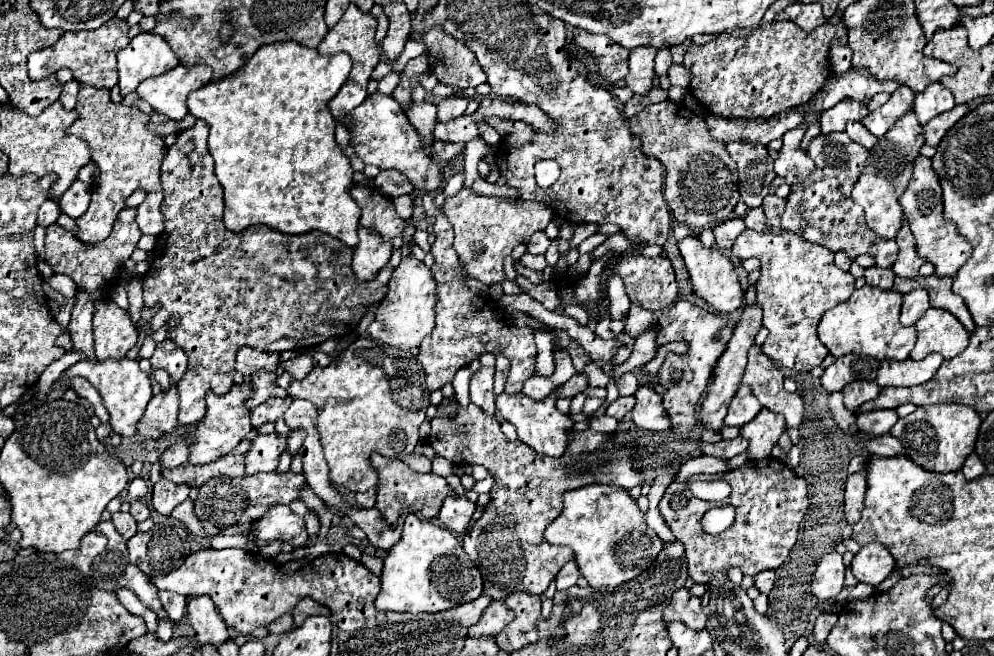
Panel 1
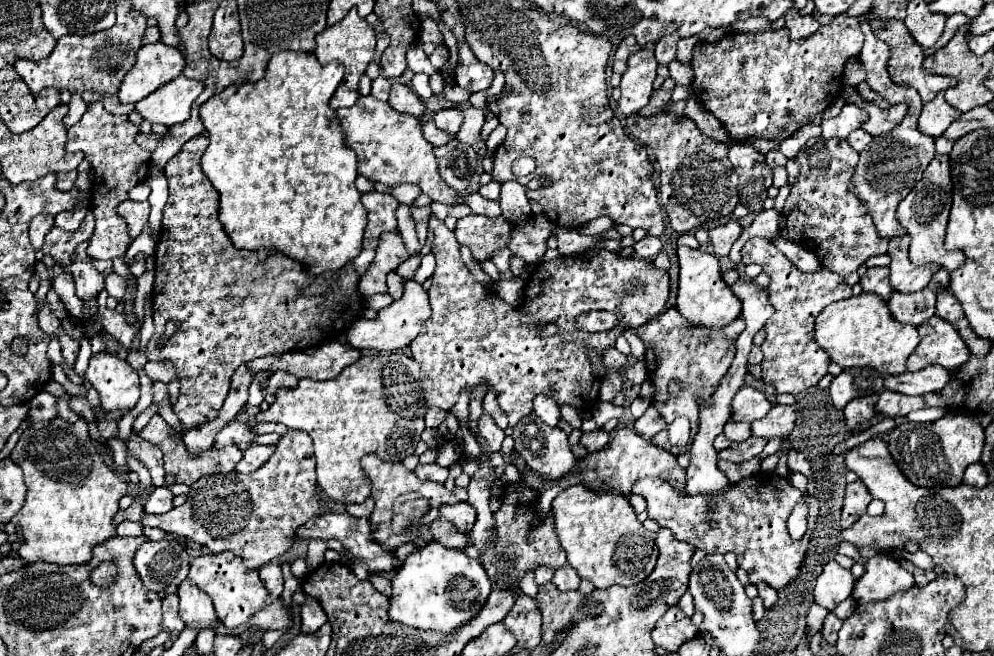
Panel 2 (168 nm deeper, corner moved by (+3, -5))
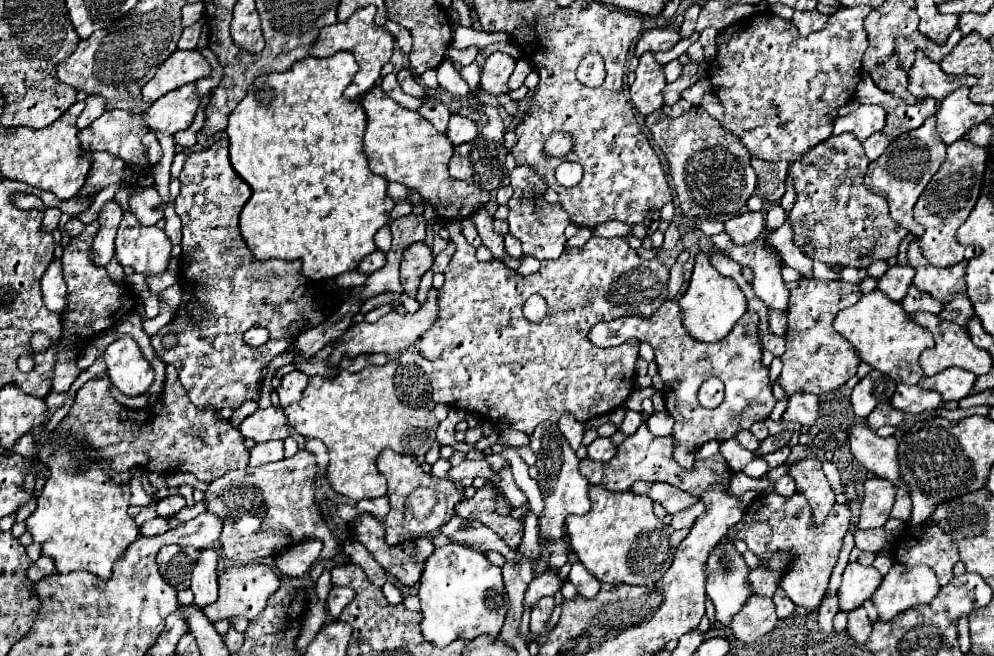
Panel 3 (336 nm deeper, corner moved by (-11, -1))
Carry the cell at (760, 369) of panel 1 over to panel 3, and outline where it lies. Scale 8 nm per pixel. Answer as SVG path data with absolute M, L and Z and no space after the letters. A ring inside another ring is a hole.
M769 333L763 337L763 349L771 351L773 355L783 355L785 353L785 339Z

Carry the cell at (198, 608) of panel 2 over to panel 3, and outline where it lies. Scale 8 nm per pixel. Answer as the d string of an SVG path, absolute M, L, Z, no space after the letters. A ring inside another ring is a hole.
M213 549L201 551L193 569L191 591L195 593L195 605L199 609L217 601L217 553Z

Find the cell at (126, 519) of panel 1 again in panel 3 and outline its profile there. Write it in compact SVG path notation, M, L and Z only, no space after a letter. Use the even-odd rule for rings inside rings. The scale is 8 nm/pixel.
M155 517L155 519L145 521L145 523L141 525L141 535L153 537L153 535L161 535L161 533L165 533L167 529L169 529L167 519L163 519L163 517Z

